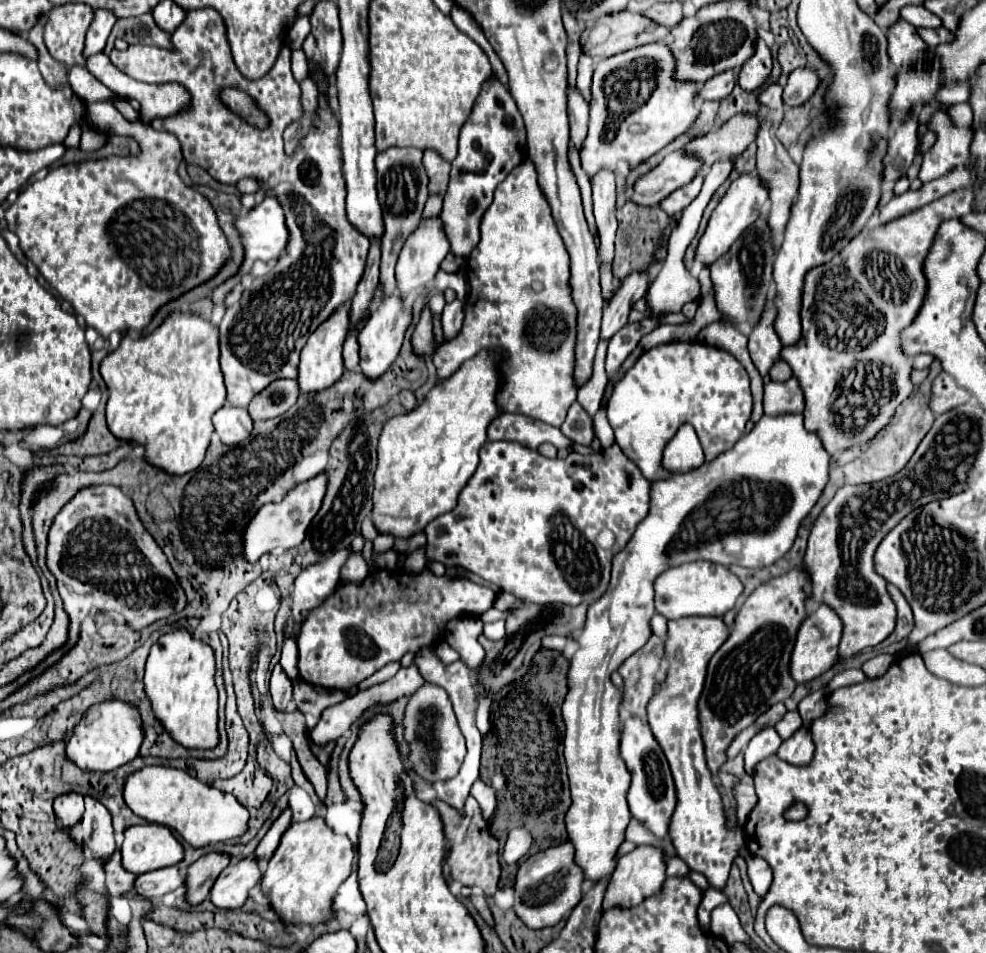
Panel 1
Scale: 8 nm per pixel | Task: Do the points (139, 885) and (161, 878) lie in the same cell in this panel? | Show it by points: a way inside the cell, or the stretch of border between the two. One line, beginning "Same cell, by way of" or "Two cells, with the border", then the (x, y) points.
Same cell, by way of (139, 883)

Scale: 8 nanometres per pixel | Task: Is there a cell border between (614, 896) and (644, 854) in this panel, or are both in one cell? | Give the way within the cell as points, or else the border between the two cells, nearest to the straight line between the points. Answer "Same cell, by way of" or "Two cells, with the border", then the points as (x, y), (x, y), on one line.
Same cell, by way of (622, 894)

